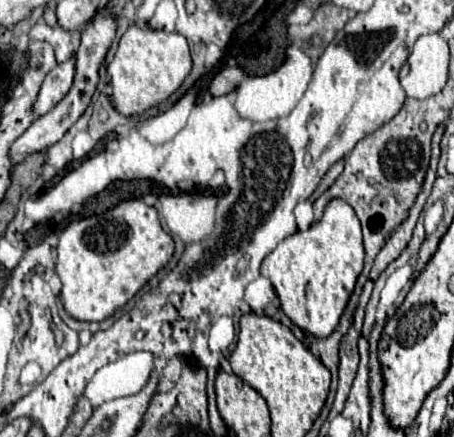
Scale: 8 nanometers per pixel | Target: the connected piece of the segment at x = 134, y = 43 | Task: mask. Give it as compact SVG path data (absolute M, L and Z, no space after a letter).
M130 24L120 38L118 52L108 64L112 84L112 104L122 116L138 116L168 100L192 72L188 42L178 32L152 30L148 24Z

